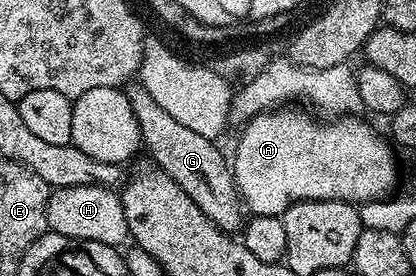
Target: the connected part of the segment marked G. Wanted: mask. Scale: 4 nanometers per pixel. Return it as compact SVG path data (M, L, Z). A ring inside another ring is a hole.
M140 84L128 87L131 112L135 112L135 120L139 124L141 141L144 149L149 149L149 154L154 163L195 200L195 204L201 209L214 224L226 232L237 232L243 226L243 203L241 194L233 179L231 162L228 157L221 155L218 143L207 136L199 136L199 132L191 132L175 116L163 112L155 100L147 92L147 88Z

